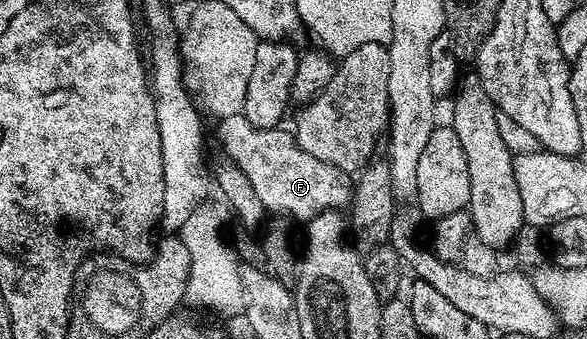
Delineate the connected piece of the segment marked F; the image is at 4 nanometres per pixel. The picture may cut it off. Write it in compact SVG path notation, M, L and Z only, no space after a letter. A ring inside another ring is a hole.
M242 114L222 119L216 126L222 149L234 159L230 160L237 170L244 173L247 181L251 181L266 212L280 213L294 221L308 221L324 211L350 206L353 198L350 176L319 161L319 157L311 157L311 153L303 150L288 130L253 127Z

